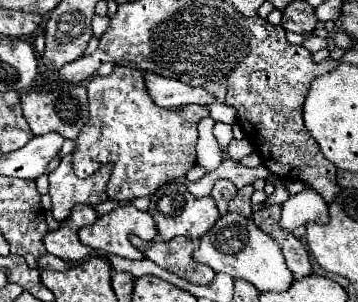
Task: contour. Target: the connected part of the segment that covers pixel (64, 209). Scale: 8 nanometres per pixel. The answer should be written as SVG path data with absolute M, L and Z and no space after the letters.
M67 154L61 158L59 166L49 172L49 196L53 202L53 216L57 222L65 220L75 204L97 206L109 200L107 182L113 166L103 164L95 174L85 180L77 178L73 172L73 156Z

